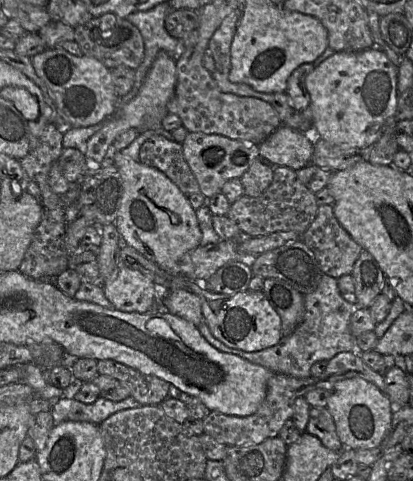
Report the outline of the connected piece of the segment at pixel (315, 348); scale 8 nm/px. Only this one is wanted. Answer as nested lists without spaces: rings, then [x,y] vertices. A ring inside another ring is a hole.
[[[326,274],[322,275],[317,288],[312,293],[304,295],[304,306],[303,320],[291,335],[284,336],[275,346],[256,352],[245,352],[228,347],[212,334],[204,321],[198,325],[198,328],[202,336],[221,352],[240,356],[251,363],[266,367],[273,373],[308,378],[311,376],[311,366],[314,363],[328,361],[340,352],[356,351],[355,337],[351,334],[351,316],[361,306],[346,301],[340,293],[337,279]]]

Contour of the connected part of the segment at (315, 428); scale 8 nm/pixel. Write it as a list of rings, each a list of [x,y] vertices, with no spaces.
[[[311,407],[310,418],[306,432],[320,439],[322,444],[330,450],[343,452],[345,446],[341,442],[333,417],[325,407]]]

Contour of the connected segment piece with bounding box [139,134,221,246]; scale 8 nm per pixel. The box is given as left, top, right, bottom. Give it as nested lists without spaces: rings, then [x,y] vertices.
[[[154,134],[141,145],[139,150],[139,162],[163,172],[187,197],[196,212],[198,223],[202,232],[199,245],[205,246],[207,244],[216,243],[220,241],[221,238],[214,230],[212,224],[213,214],[207,207],[208,198],[202,193],[195,175],[184,158],[181,144],[182,143],[178,143],[175,140],[169,140],[160,134]]]

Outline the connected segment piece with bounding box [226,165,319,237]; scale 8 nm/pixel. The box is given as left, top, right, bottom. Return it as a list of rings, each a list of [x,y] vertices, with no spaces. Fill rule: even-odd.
[[[280,165],[271,166],[274,175],[270,186],[259,196],[243,195],[231,203],[226,216],[247,236],[259,237],[280,231],[293,231],[301,236],[317,216],[319,205],[315,194],[299,180],[294,169]]]

